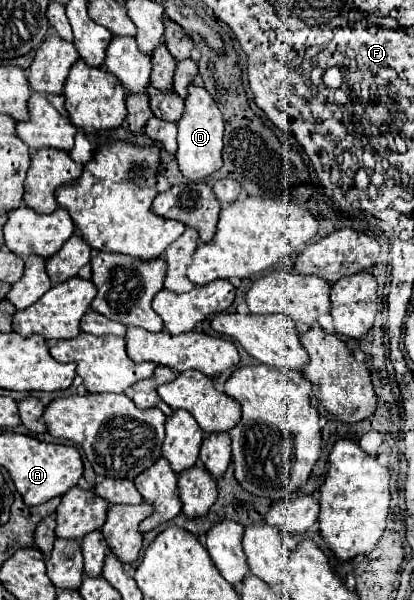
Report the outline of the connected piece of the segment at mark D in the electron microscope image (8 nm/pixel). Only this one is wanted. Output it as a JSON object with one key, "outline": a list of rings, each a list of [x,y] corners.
{"outline":[[[188,87],[188,99],[186,99],[186,111],[182,119],[178,121],[178,151],[176,161],[184,177],[190,181],[202,181],[204,177],[216,173],[222,167],[222,135],[224,135],[224,121],[222,113],[216,105],[216,101],[210,97],[210,93],[202,87]]]}

